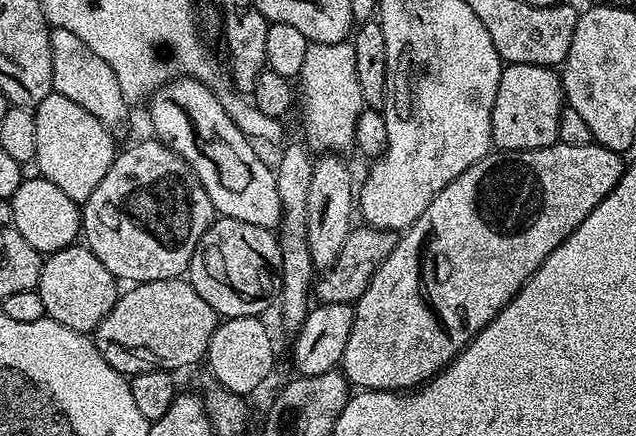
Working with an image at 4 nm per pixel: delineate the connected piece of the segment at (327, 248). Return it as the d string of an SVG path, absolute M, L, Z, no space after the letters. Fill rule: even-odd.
M327 152L323 158L311 167L311 183L309 184L309 200L305 204L305 228L307 243L311 249L311 259L316 271L328 270L337 260L345 240L349 240L353 229L353 186L351 190L351 170L342 162L340 155Z

